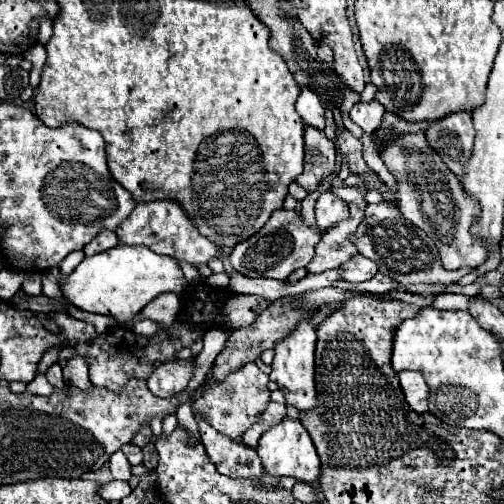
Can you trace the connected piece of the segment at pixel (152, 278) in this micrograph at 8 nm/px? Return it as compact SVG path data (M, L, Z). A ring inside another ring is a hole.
M119 244L111 250L85 258L65 280L59 280L63 296L77 308L113 316L117 322L131 320L141 308L165 292L183 292L187 280L175 258L155 254L145 246Z

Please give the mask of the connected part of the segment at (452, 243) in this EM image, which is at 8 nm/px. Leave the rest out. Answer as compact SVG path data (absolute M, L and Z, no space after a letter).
M405 134L403 138L399 138L395 144L389 144L383 150L383 162L387 164L389 172L395 176L397 184L399 184L399 210L401 214L413 222L415 226L419 226L427 236L431 236L437 244L437 250L441 254L441 262L447 270L457 270L463 266L469 268L477 268L485 262L485 246L481 240L473 238L469 232L469 226L473 224L473 218L479 214L479 206L477 202L473 202L471 196L465 194L465 190L461 188L459 178L445 166L445 162L439 158L437 152L433 152L427 142L425 142L425 134Z

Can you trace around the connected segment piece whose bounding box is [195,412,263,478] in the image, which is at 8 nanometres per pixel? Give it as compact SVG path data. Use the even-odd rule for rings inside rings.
M195 412L195 420L199 424L199 434L207 448L207 454L217 470L221 470L221 474L227 474L231 478L257 478L263 474L261 460L253 448L239 442L233 446L231 438L217 432L201 412Z

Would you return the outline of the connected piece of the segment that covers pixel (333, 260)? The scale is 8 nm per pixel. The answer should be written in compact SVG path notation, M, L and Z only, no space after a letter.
M349 206L349 208L351 208L351 216L345 222L339 222L337 226L325 230L325 234L321 236L319 244L315 246L315 258L307 266L309 272L317 274L329 268L339 268L345 262L349 262L353 254L359 254L357 246L349 242L349 234L353 234L353 230L359 226L363 218L357 206Z

